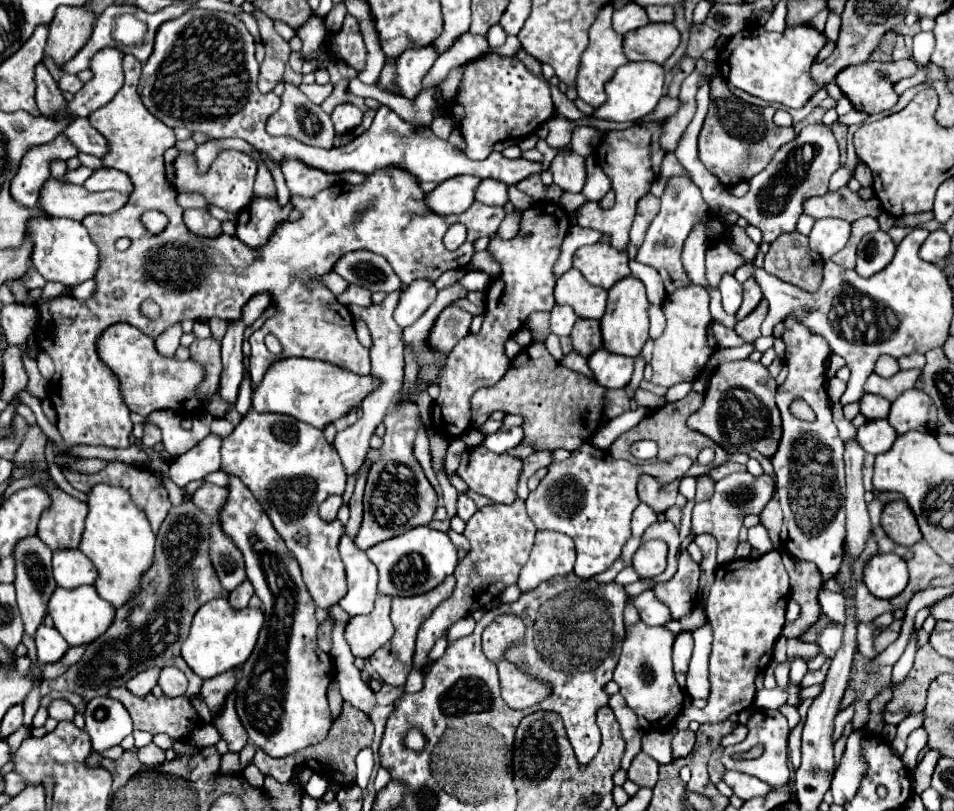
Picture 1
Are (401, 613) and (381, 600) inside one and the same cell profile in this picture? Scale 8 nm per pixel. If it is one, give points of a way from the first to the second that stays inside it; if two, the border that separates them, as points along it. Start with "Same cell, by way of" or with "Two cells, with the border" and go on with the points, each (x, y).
Two cells, with the border (368, 660), (378, 649), (380, 649), (380, 647), (383, 647), (394, 636), (395, 629), (391, 620), (391, 598)

